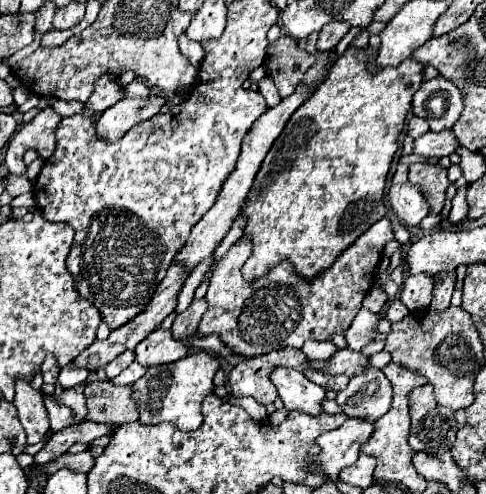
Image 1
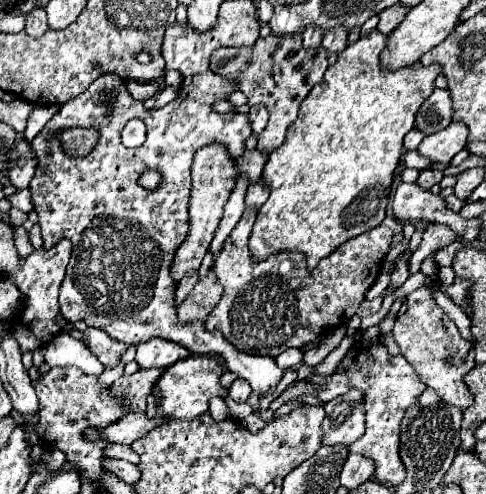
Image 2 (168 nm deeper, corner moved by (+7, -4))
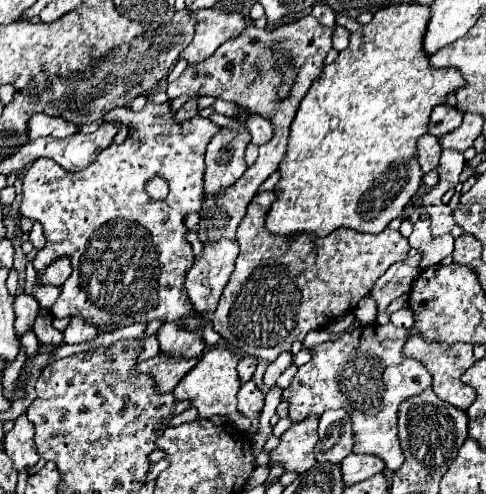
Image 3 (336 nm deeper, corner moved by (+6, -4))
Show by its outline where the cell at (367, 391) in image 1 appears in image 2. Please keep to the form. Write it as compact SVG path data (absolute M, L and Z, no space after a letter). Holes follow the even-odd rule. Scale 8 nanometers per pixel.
M353 388L345 396L339 396L325 404L323 446L349 446L365 432L363 394Z

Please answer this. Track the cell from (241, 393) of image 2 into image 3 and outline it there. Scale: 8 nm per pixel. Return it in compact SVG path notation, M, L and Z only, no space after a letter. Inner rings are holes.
M252 380L244 382L238 392L238 410L248 418L256 418L260 416L262 406L264 406L264 394Z

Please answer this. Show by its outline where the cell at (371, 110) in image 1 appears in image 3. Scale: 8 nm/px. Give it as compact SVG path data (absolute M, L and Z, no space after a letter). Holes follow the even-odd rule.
M396 4L394 8L382 8L370 24L352 32L350 46L332 64L324 66L322 74L312 82L292 122L288 152L278 166L280 182L274 188L276 200L264 222L270 234L286 240L294 240L298 234L322 238L338 228L378 234L390 220L400 216L422 182L414 142L428 132L432 108L442 104L446 94L458 90L464 82L456 68L436 70L428 64L428 56L422 50L428 18L428 6Z

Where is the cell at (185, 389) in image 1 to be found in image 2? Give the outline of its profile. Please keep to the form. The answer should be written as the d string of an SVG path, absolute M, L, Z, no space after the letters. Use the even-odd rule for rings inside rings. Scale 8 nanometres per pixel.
M189 356L185 360L175 362L173 366L169 366L165 370L165 374L159 378L153 392L149 394L145 414L149 418L171 416L177 420L193 420L193 418L201 416L203 412L207 412L209 400L213 396L227 398L227 388L223 388L219 382L221 374L223 374L223 366L213 356Z

